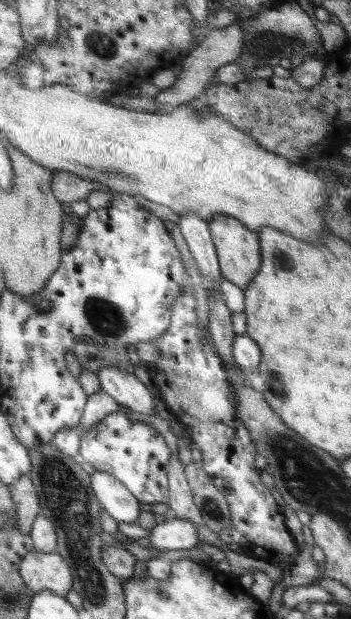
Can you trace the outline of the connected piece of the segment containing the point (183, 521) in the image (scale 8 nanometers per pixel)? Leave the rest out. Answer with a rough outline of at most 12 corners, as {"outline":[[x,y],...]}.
{"outline":[[169,517],[149,537],[153,548],[191,549],[198,529],[187,518]]}

